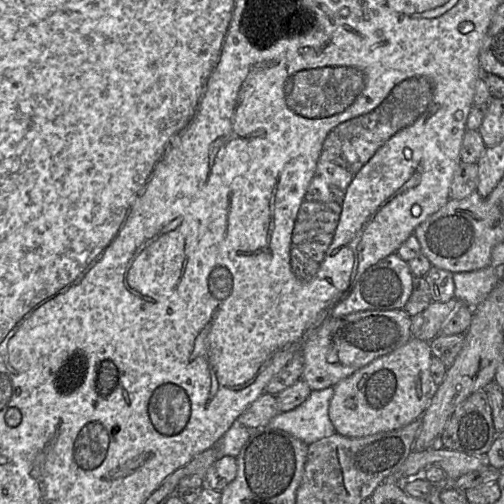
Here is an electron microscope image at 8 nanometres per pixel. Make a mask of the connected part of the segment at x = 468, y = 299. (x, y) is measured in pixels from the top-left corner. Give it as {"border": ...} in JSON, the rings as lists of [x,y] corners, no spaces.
{"border":[[[488,266],[479,270],[453,273],[454,297],[460,304],[474,308],[485,300],[500,280],[499,267]]]}

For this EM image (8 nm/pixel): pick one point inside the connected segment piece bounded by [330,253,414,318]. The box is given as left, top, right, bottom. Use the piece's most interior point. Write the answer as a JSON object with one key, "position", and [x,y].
{"position":[387,285]}

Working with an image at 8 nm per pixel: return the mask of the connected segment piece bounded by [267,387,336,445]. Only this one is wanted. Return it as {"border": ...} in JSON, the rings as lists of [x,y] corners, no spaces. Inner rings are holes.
{"border":[[[334,387],[312,390],[309,397],[293,410],[279,413],[267,424],[283,430],[307,445],[335,434],[329,418],[329,404]]]}

